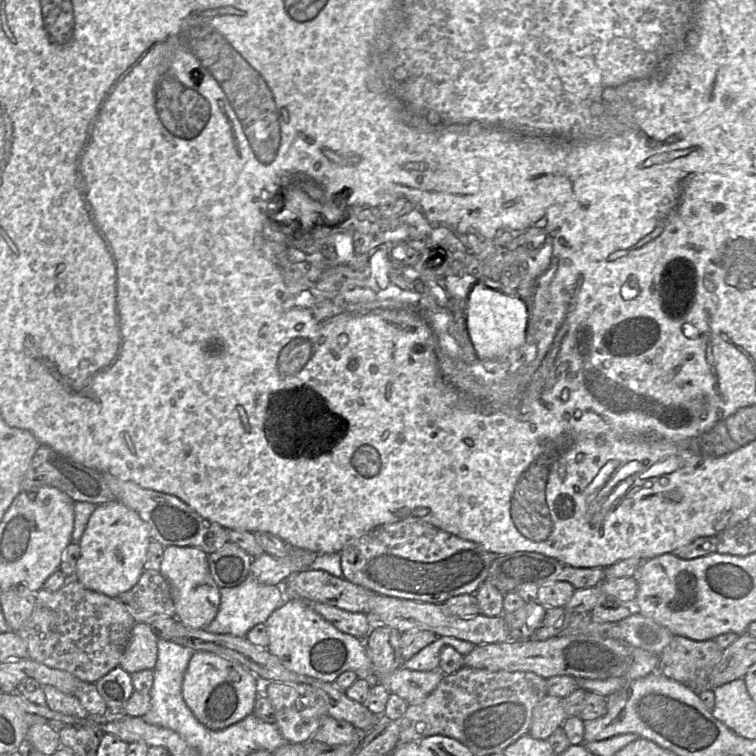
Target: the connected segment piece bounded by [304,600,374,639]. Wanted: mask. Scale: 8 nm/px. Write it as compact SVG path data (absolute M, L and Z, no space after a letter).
M312 600L304 601L335 628L359 639L365 639L374 626L371 617L364 613L349 612Z

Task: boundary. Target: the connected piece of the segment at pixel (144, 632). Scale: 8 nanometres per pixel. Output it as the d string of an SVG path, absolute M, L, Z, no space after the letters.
M135 623L119 666L130 674L153 669L158 656L157 640L158 637L147 623Z

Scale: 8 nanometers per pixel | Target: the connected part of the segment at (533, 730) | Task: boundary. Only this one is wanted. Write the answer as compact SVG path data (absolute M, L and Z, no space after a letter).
M546 695L533 709L528 734L535 739L547 740L560 728L567 718L562 700L557 696Z

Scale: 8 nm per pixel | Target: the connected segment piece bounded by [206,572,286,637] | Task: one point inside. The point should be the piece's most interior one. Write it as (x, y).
(242, 607)

